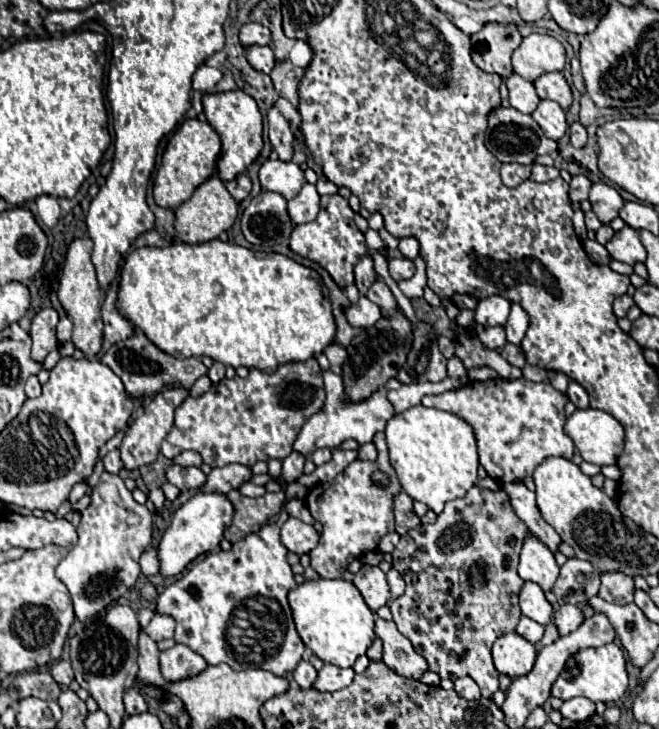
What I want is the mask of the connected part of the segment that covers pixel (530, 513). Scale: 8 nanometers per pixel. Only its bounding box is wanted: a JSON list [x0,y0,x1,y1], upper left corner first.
[502,482,562,554]

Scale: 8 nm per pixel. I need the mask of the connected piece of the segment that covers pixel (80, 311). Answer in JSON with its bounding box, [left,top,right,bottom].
[58,238,104,358]

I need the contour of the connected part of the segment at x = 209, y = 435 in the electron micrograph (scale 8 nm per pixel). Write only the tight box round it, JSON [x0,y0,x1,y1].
[162,358,324,468]

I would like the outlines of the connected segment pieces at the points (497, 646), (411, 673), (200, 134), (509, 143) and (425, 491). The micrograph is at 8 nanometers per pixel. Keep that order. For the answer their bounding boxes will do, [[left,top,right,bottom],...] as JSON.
[[492,632,536,678],[374,618,428,680],[154,120,220,208],[486,108,558,164],[386,404,478,514]]

